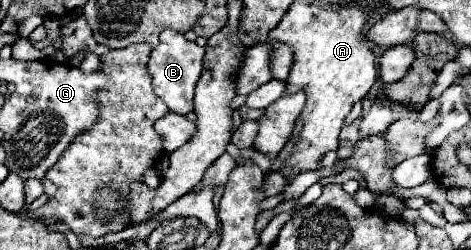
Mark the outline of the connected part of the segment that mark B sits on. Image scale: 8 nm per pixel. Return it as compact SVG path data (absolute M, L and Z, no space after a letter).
M165 29L161 33L161 41L153 49L149 59L149 73L153 77L155 95L163 99L173 113L187 115L193 111L193 93L203 73L203 55L205 49L199 47L195 41L187 41L183 33L177 33L173 29Z

